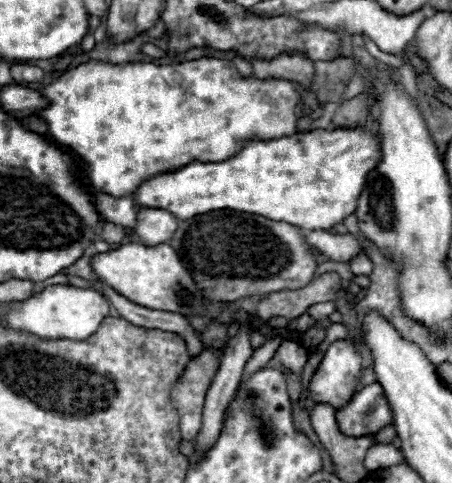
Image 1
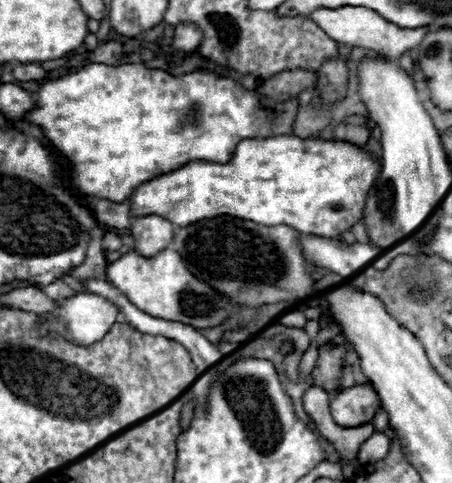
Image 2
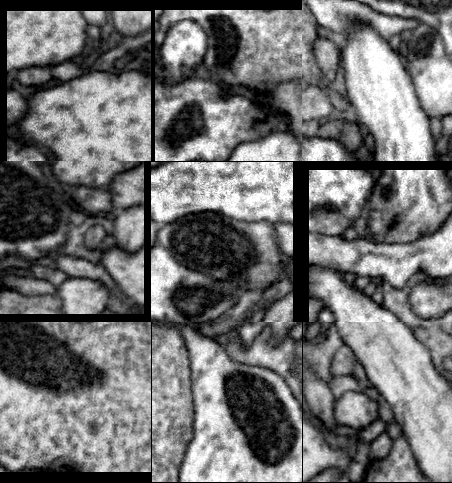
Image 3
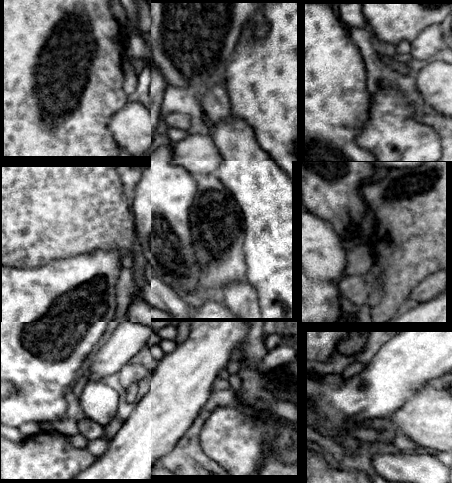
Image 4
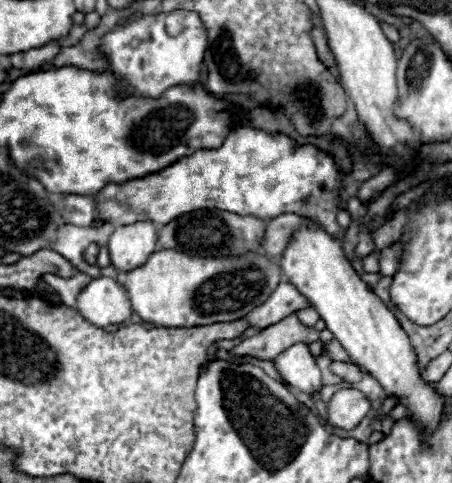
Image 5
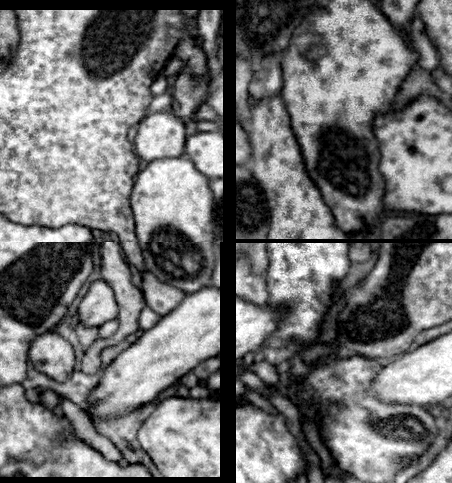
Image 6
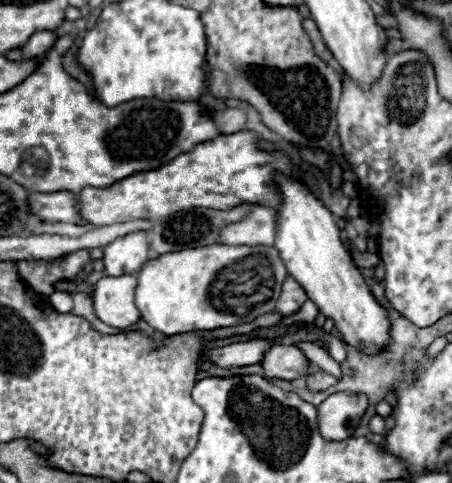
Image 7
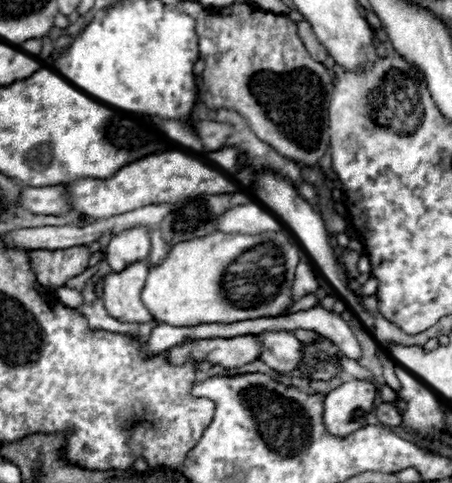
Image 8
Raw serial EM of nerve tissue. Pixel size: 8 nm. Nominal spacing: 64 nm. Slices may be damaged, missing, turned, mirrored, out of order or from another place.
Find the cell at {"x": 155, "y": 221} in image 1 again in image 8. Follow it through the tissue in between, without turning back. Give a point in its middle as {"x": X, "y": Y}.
{"x": 132, "y": 246}

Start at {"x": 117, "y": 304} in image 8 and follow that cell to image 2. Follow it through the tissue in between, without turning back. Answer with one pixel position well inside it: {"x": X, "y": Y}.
{"x": 89, "y": 317}

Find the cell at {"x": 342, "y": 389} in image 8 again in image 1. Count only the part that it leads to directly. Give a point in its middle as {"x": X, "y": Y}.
{"x": 369, "y": 413}

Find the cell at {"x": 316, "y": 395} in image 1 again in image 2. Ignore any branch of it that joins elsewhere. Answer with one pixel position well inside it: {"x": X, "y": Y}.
{"x": 328, "y": 372}

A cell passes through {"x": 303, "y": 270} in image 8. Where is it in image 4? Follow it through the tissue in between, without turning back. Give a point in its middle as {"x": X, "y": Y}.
{"x": 154, "y": 292}

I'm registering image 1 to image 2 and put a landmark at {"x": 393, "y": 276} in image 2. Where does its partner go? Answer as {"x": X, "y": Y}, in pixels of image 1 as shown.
{"x": 401, "y": 286}

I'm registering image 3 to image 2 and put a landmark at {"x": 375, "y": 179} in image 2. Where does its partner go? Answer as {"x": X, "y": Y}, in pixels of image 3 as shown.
{"x": 376, "y": 181}

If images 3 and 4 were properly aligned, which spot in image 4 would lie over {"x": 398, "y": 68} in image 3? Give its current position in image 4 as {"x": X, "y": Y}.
{"x": 444, "y": 371}

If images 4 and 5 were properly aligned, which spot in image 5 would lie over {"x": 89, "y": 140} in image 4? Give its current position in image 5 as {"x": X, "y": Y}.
{"x": 96, "y": 351}

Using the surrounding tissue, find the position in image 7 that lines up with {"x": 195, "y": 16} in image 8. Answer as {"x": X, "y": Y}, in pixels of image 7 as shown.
{"x": 201, "y": 8}

